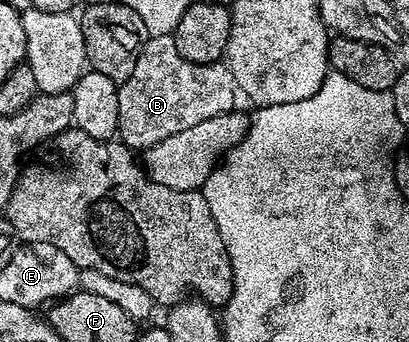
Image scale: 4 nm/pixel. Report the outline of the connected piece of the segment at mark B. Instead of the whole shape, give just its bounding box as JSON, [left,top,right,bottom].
[117,35,239,151]

